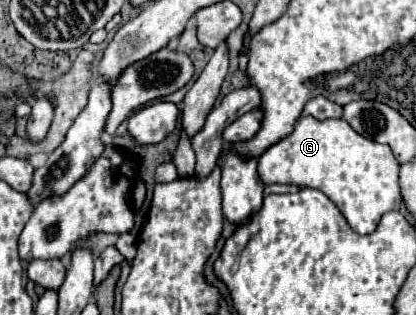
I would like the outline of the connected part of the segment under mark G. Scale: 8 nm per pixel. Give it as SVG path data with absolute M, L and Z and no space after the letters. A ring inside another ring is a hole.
M311 115L297 121L297 129L273 143L257 157L259 177L265 185L289 183L323 191L361 235L371 233L383 213L399 209L399 163L389 145L359 135L345 119L319 121Z

